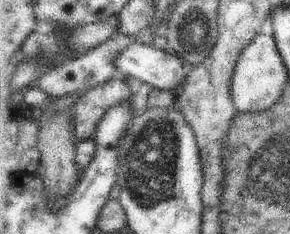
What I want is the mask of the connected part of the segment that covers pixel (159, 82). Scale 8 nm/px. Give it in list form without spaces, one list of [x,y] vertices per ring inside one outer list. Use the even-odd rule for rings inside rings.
[[[141,40],[132,44],[118,60],[121,76],[138,78],[162,90],[179,93],[188,82],[186,62],[167,48],[160,49]]]

